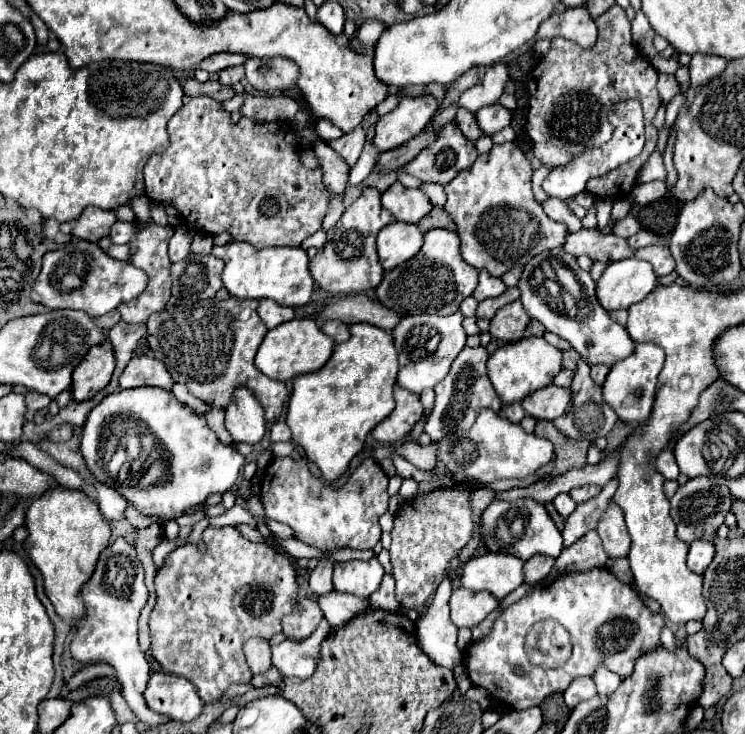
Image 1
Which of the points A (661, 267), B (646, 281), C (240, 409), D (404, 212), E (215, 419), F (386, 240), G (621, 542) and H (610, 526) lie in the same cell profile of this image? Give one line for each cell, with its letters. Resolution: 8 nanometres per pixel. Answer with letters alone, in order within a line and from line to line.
A
B
C
D
E
F
G H

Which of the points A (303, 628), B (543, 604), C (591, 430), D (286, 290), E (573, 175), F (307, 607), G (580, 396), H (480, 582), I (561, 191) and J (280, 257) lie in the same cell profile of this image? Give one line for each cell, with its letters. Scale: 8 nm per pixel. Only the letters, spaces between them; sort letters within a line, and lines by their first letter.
A F
B
C G
D J
E I
H

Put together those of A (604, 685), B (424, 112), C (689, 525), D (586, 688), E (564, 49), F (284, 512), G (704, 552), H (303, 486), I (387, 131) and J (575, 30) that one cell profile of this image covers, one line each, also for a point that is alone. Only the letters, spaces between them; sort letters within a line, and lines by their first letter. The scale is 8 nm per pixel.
A
B I
C
D
E
F H
G
J

